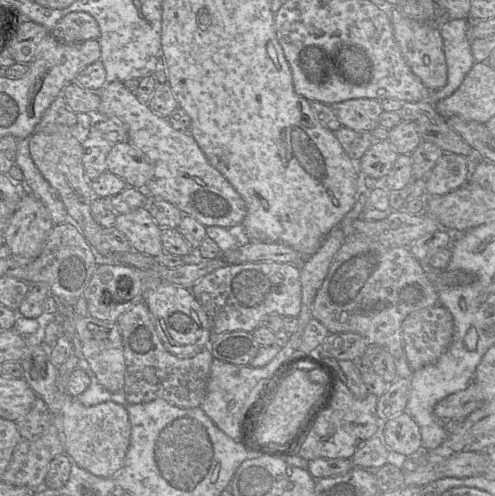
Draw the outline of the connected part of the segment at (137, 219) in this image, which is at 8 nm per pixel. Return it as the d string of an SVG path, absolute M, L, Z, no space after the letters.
M148 207L136 209L128 214L118 214L115 227L127 237L133 249L153 257L165 252L161 227L152 217Z

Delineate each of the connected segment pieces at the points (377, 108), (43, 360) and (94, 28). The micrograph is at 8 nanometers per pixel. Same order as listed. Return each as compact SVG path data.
M349 99L330 105L341 126L354 131L371 132L379 126L383 112L380 102L375 99Z
M28 344L20 362L23 378L45 402L52 415L52 423L62 433L65 454L95 476L115 476L124 465L130 445L131 424L126 408L112 401L85 406L77 397L61 392L57 386L58 368L51 362L48 348L43 344Z
M70 12L58 21L50 34L66 44L80 43L90 39L98 40L100 29L97 21L86 12Z

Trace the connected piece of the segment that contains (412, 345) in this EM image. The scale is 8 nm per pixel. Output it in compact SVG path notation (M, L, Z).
M440 304L409 314L402 323L404 357L413 371L432 364L447 350L454 332L451 313Z

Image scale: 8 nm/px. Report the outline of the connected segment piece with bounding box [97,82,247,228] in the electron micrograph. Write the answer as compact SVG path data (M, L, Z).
M111 82L99 91L101 103L97 112L116 118L128 127L129 142L139 149L153 166L154 174L145 187L150 199L174 204L184 215L190 215L207 226L234 227L247 215L244 199L231 183L210 163L190 133L174 129L168 119L141 103L122 82Z

